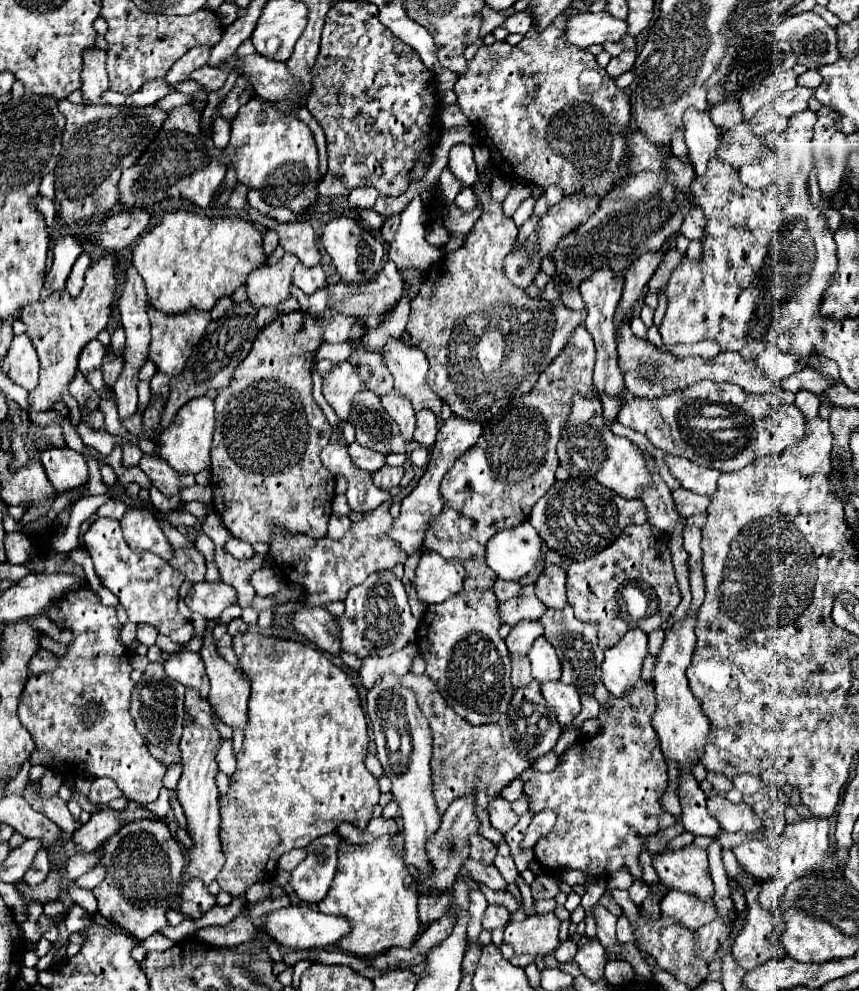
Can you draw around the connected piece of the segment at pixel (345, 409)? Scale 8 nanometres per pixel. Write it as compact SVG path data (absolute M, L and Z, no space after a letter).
M349 362L333 364L323 378L323 396L341 420L349 418L351 400L361 390L365 390L365 384L359 380Z

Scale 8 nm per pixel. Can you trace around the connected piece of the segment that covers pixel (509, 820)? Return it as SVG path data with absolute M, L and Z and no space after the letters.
M497 796L497 798L493 798L493 804L489 804L489 820L491 820L491 826L495 830L505 834L515 826L519 816L511 810L511 806L505 798Z

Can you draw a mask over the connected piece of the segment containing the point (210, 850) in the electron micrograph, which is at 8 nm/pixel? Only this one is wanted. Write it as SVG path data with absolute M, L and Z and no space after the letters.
M187 690L185 694L185 728L183 736L179 742L181 750L181 764L183 764L183 774L177 784L177 800L183 806L185 818L187 818L187 832L193 838L193 846L189 848L187 856L187 872L193 878L203 880L205 886L209 886L219 870L223 868L223 852L221 852L221 842L219 842L219 790L215 784L215 774L217 774L217 762L215 762L215 746L219 740L219 732L215 730L213 722L215 708L209 704L209 700L201 698L199 692Z

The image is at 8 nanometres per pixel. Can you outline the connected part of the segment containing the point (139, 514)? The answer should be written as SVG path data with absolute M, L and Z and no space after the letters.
M129 508L119 520L125 542L133 550L149 550L165 560L171 560L173 546L159 528L155 516L143 508Z

